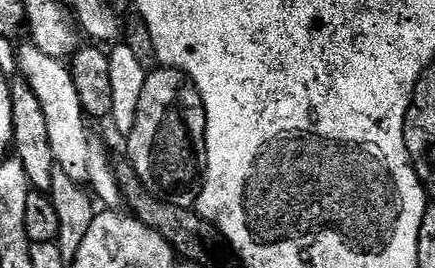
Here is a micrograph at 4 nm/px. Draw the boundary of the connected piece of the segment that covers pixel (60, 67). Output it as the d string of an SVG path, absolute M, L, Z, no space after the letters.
M33 41L18 51L18 67L21 78L36 93L40 107L44 109L44 117L48 120L48 141L52 141L52 157L57 170L63 171L78 184L85 184L88 179L88 143L92 138L88 132L88 120L80 105L80 96L76 94L76 85L72 85L72 73L63 60L48 57L48 53L40 53Z

